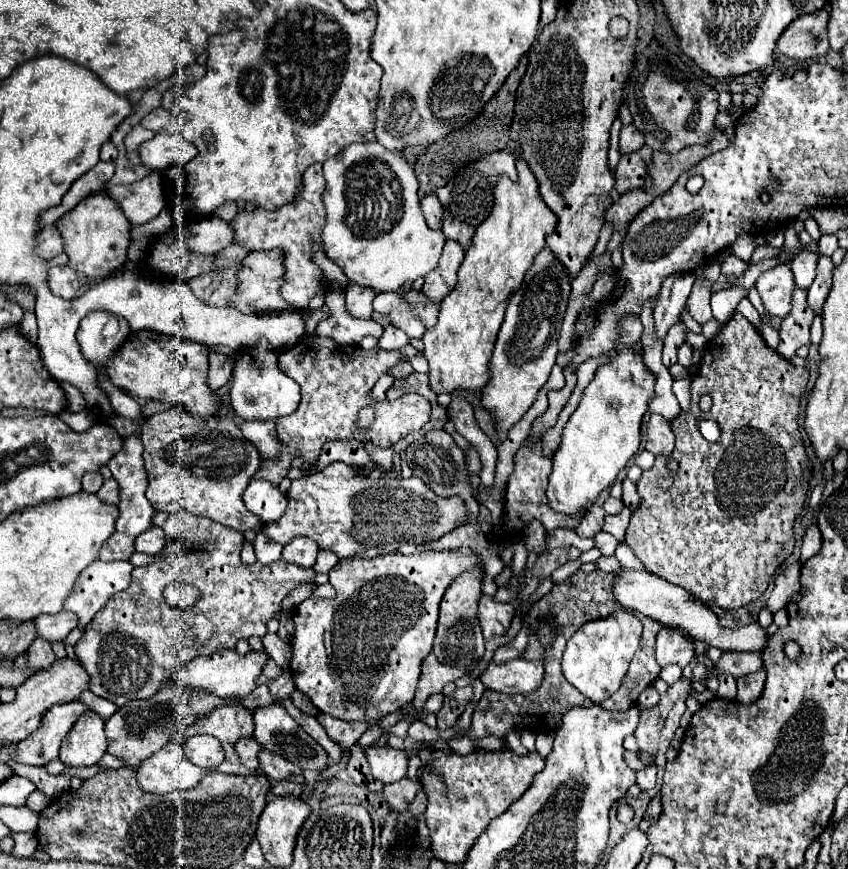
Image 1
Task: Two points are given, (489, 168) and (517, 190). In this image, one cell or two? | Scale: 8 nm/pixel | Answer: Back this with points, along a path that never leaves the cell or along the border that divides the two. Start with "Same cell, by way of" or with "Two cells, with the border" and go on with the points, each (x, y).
Two cells, with the border (477, 228), (487, 218), (487, 215), (489, 215), (493, 208), (493, 191), (497, 179), (502, 174), (508, 175), (512, 180), (518, 179), (514, 154)

